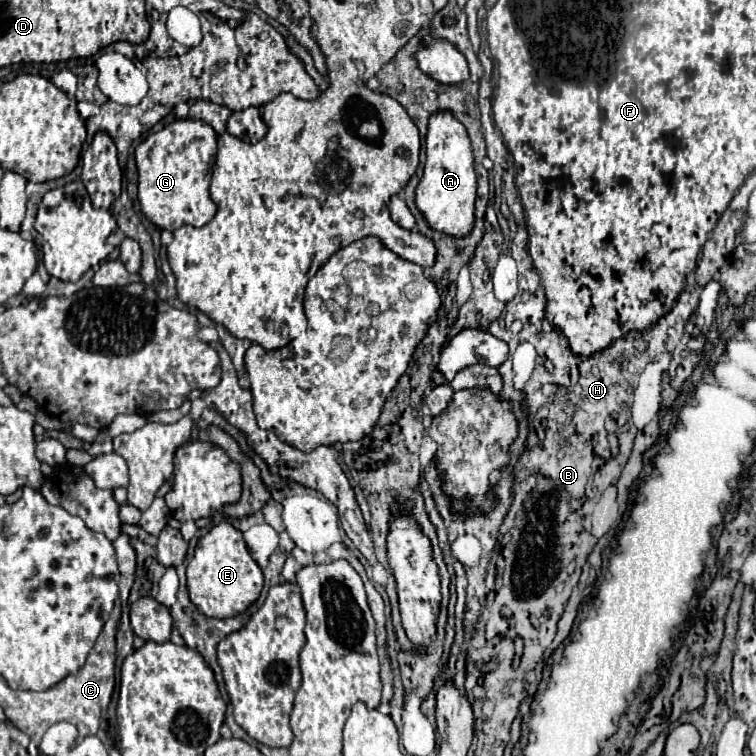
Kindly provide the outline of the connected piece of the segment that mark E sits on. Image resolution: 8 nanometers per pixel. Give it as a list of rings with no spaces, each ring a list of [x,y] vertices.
[[[227,519],[213,525],[211,531],[197,541],[195,557],[187,567],[187,587],[191,601],[207,617],[235,617],[257,601],[263,589],[261,567],[251,557],[247,543],[243,541],[243,533]]]

